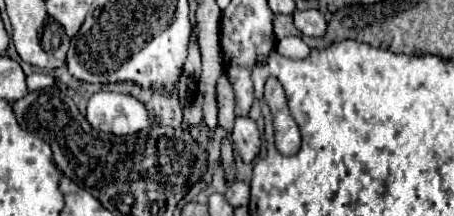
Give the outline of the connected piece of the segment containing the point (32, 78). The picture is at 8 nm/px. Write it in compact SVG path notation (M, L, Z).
M35 71L35 73L27 75L27 87L29 87L31 91L45 89L45 87L49 87L49 85L53 85L53 75L49 75L49 73L39 73L39 71Z

